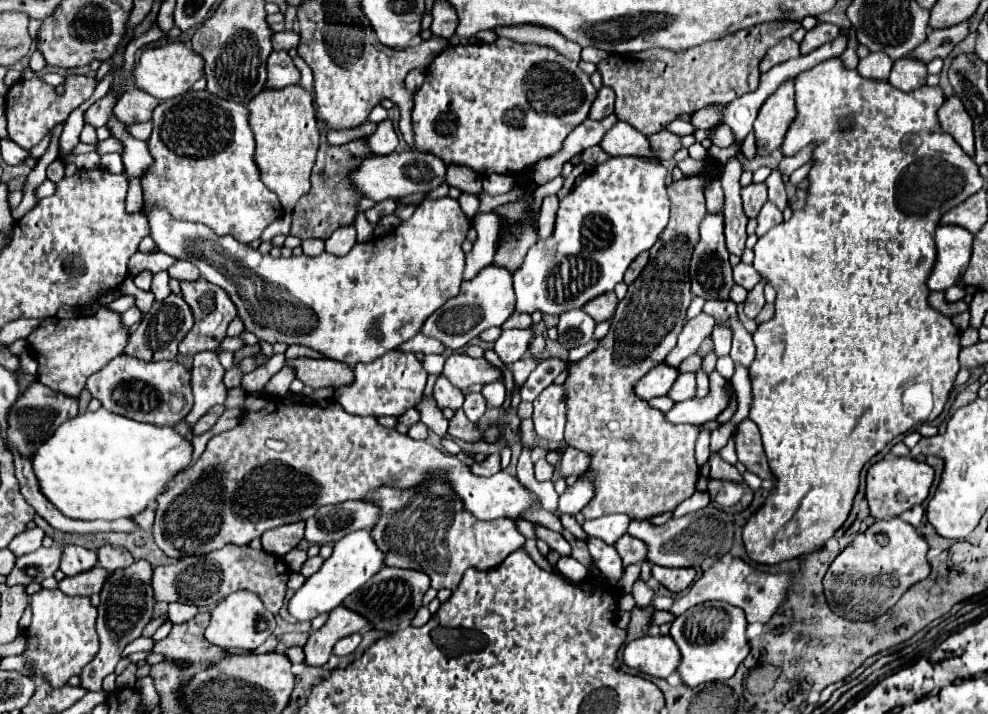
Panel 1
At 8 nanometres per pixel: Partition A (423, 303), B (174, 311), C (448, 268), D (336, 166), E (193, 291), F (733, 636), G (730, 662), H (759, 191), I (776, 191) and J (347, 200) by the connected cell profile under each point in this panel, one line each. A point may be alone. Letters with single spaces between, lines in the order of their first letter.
A C
B
D J
E
F G
H
I

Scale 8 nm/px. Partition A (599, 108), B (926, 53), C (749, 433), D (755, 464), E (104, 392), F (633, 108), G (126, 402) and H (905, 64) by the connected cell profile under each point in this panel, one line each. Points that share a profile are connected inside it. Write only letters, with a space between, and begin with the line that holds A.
A
B
C D
E G
F
H

